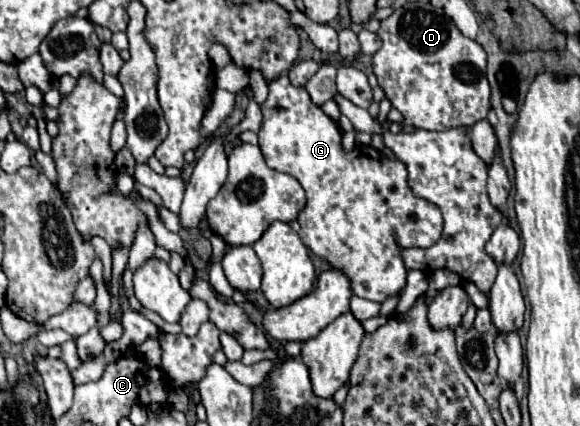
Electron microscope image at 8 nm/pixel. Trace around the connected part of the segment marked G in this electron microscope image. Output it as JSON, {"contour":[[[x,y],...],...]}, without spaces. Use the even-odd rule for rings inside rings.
{"contour":[[[286,74],[268,82],[268,98],[262,104],[262,128],[258,132],[260,150],[266,164],[278,172],[294,176],[306,190],[308,204],[298,216],[300,240],[318,258],[326,260],[334,270],[340,270],[352,284],[352,292],[360,298],[384,302],[386,296],[398,294],[406,286],[406,268],[402,260],[404,248],[426,248],[442,236],[442,214],[440,210],[416,198],[408,186],[408,170],[400,160],[382,156],[372,146],[356,146],[354,150],[342,148],[342,132],[338,124],[316,106],[308,92],[300,86],[292,86]]]}

